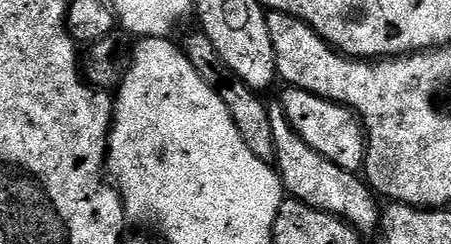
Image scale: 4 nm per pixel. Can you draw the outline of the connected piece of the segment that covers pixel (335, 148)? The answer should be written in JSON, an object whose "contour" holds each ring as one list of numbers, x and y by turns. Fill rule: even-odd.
{"contour":[[287,86,285,90,280,96,282,108,304,145,312,145,320,157,332,161,332,165,340,165,340,169,361,172,366,162,366,133,362,130,362,120,349,107,342,107,299,87]]}

